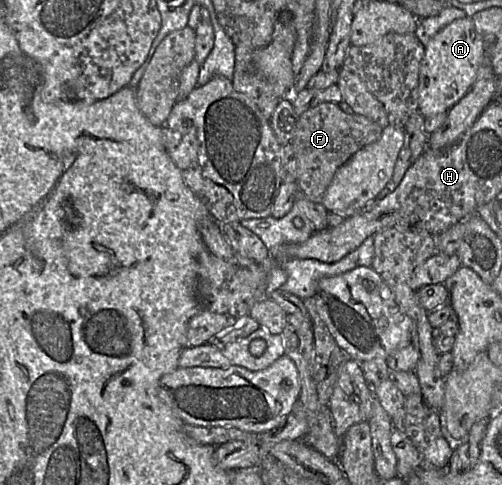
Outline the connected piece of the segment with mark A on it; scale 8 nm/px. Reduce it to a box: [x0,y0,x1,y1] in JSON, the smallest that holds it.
[418,16,485,118]

